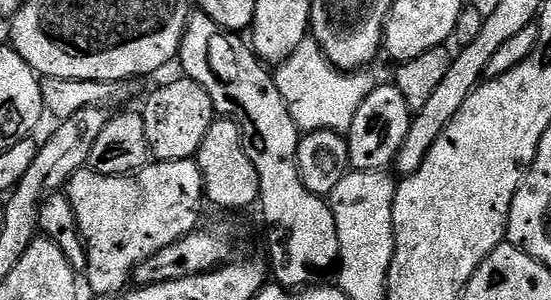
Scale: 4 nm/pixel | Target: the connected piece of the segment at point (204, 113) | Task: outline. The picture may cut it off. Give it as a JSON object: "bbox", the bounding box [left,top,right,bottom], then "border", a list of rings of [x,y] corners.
{"bbox":[142,77,217,163],"border":[[[187,77],[179,78],[158,88],[142,106],[151,158],[162,163],[195,159],[198,149],[202,149],[206,133],[210,133],[212,120],[217,118],[210,93],[206,93],[198,81]]]}

